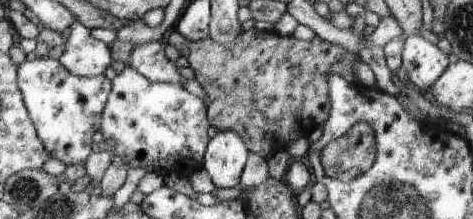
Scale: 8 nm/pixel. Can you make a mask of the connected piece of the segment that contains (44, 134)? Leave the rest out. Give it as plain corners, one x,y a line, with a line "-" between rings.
50,57
36,58
32,62
25,60
17,67
18,90
46,154
60,160
63,166
82,165
92,152
92,135
100,130
111,80
105,75
94,78
76,76
68,72
59,60

